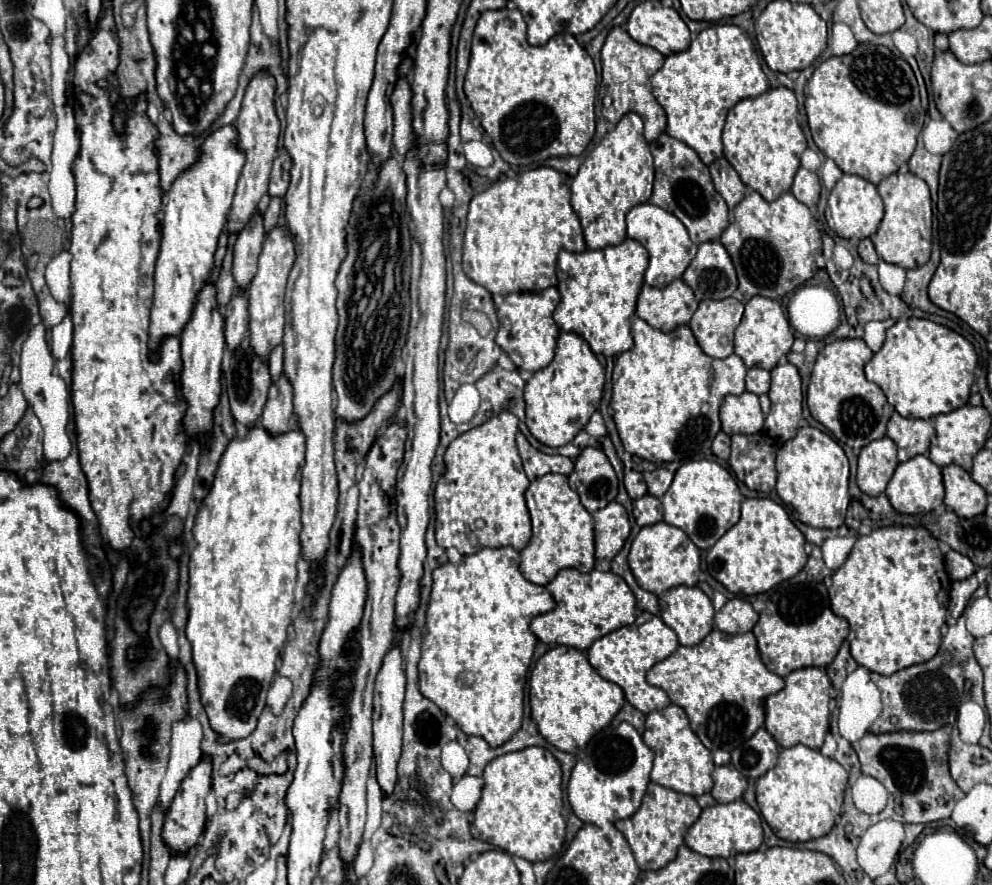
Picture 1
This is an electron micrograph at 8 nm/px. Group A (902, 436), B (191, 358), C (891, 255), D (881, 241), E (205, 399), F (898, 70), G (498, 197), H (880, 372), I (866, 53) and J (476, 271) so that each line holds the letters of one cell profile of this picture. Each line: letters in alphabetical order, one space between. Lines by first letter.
A
B E
C D
F I
G J
H

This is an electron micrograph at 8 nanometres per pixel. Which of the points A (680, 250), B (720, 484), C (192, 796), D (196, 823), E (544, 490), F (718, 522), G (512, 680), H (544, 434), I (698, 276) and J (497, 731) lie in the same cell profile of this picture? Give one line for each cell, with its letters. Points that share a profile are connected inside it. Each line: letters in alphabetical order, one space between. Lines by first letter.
A
B F
C D
E
G J
H
I

